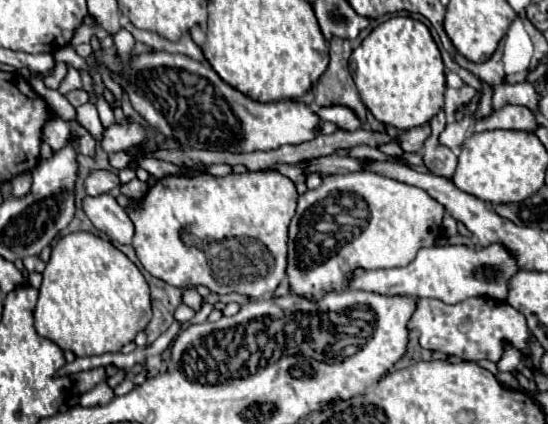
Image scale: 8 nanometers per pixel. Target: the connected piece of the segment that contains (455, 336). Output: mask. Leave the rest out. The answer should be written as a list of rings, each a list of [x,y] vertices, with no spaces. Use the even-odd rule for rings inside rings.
[[[472,297],[458,305],[446,305],[438,299],[418,299],[416,311],[408,321],[408,331],[420,331],[420,347],[428,351],[440,351],[446,355],[460,357],[462,361],[482,361],[488,359],[498,363],[504,355],[504,341],[514,345],[524,355],[524,367],[532,367],[530,359],[530,329],[524,315],[512,309],[512,305],[490,299]]]

